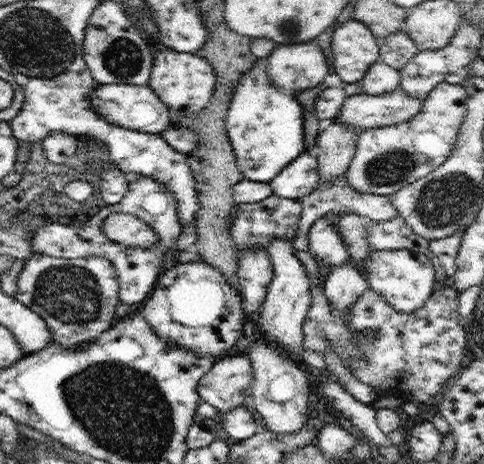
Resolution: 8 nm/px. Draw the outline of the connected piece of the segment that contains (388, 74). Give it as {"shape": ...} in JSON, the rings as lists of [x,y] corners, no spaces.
{"shape":[[[378,60],[368,68],[360,81],[363,92],[381,95],[392,92],[401,82],[401,71]]]}

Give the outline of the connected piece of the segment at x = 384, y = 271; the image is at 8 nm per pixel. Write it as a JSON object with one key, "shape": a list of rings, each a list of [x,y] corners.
{"shape":[[[408,249],[376,250],[364,264],[367,283],[381,294],[394,310],[411,313],[424,306],[435,289],[435,268],[427,255]]]}

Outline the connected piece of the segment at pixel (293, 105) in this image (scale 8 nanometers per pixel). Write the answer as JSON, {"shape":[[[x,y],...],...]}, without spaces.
{"shape":[[[256,60],[254,68],[240,77],[226,117],[225,132],[237,165],[247,179],[269,183],[288,166],[304,147],[304,110],[294,93],[278,88],[266,73],[266,64]]]}

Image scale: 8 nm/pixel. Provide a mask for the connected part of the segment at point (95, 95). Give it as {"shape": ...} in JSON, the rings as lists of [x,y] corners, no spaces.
{"shape":[[[100,84],[90,93],[92,108],[115,126],[147,134],[162,134],[176,124],[168,107],[148,85]]]}

